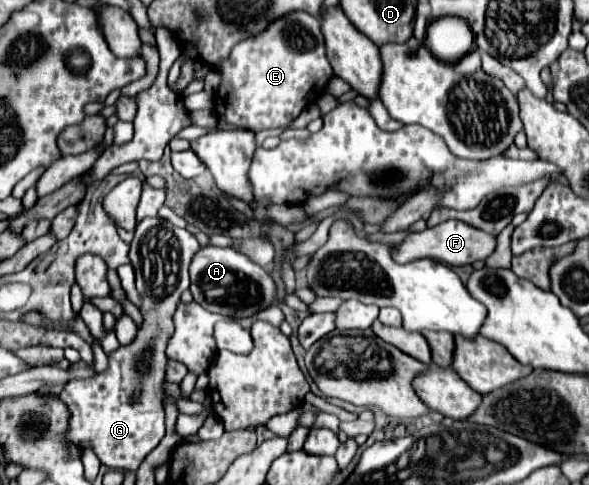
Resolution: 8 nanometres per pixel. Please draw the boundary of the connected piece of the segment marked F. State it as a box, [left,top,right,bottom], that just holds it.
[391,221,495,267]

